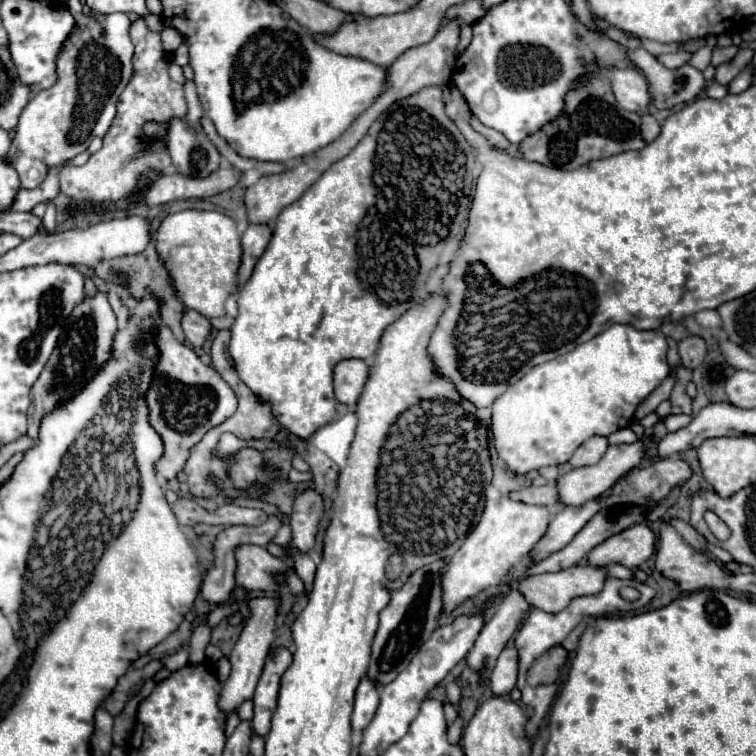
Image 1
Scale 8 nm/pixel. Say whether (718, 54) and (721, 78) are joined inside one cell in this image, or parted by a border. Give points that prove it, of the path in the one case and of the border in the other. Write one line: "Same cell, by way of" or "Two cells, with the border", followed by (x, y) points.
Two cells, with the border (716, 68), (723, 63), (731, 61), (738, 53), (738, 49)

